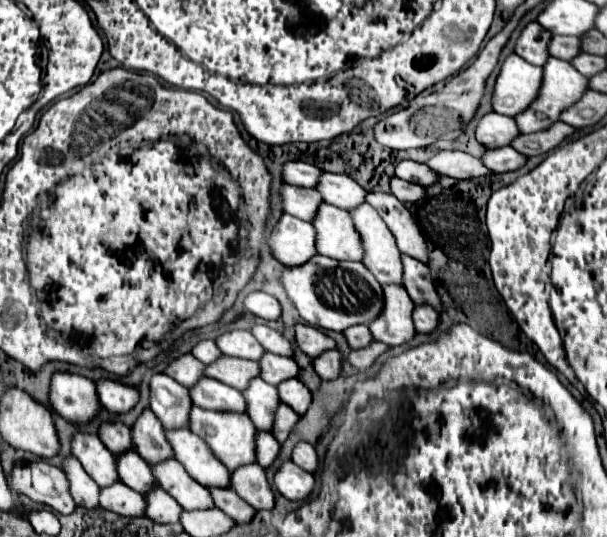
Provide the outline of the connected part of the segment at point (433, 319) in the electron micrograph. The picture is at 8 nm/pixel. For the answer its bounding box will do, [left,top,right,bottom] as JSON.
[412,306,440,334]

